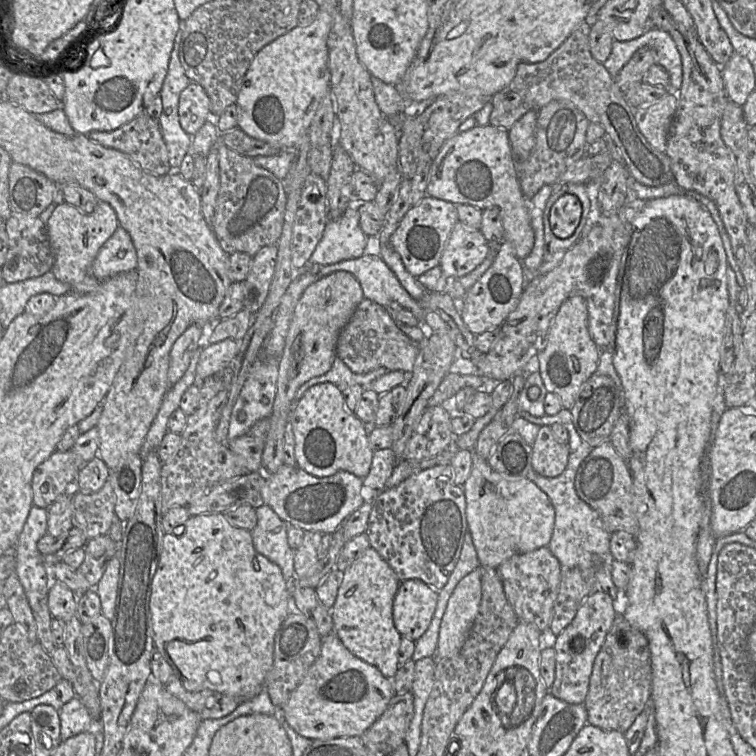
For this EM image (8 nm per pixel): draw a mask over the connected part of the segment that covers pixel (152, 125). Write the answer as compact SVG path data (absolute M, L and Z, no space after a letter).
M145 112L113 131L92 131L87 136L93 142L126 154L145 172L159 176L172 172L159 122Z

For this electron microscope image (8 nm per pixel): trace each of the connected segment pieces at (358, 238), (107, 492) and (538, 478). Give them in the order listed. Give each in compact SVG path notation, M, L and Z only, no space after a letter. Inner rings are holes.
M353 199L345 213L337 220L330 219L326 224L323 236L315 248L311 260L315 263L307 273L316 274L324 265L336 264L345 260L359 258L365 255L369 236L361 229L359 223L359 204L367 203Z
M109 477L103 487L91 494L77 491L72 494L72 519L85 537L90 540L107 534L116 519L115 493Z
M532 372L527 377L518 397L519 417L523 417L525 420L539 426L551 427L555 423L563 425L569 434L568 446L570 453L568 464L565 470L557 477L547 478L537 474L535 471L530 471L527 478L548 496L554 508L554 528L548 545L550 552L559 561L561 568L578 568L587 583L594 583L593 567L596 559L599 556L611 556L609 552L611 533L604 528L599 514L578 497L574 486L577 469L593 447L583 441L578 434L569 410L562 408L555 415L549 416L545 414L544 399L547 392L539 372ZM533 386L540 389L539 397L536 400L531 400L528 397L528 390Z

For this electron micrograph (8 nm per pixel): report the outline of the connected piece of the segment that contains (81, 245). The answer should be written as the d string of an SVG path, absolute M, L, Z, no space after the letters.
M100 201L92 214L84 214L68 203L56 206L46 223L54 254L51 272L59 281L71 286L72 292L70 293L88 294L100 287L101 281L91 274L91 267L101 247L119 226L115 210L107 202Z

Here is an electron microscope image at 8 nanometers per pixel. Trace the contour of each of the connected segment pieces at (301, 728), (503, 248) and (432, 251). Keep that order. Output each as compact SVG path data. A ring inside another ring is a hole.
M332 632L321 638L319 656L280 710L289 725L306 738L361 737L382 715L394 694L391 679L353 655Z
M502 240L491 267L470 288L460 302L461 318L474 335L498 329L516 308L527 284L522 261L516 257L510 242Z
M426 195L417 205L410 207L390 236L389 243L401 257L407 271L418 278L439 266L445 245L457 222L455 204Z

